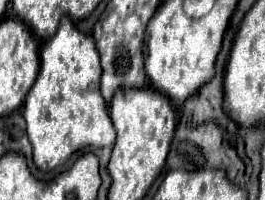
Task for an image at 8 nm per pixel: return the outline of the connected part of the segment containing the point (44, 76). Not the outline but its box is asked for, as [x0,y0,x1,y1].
[22,19,116,171]

